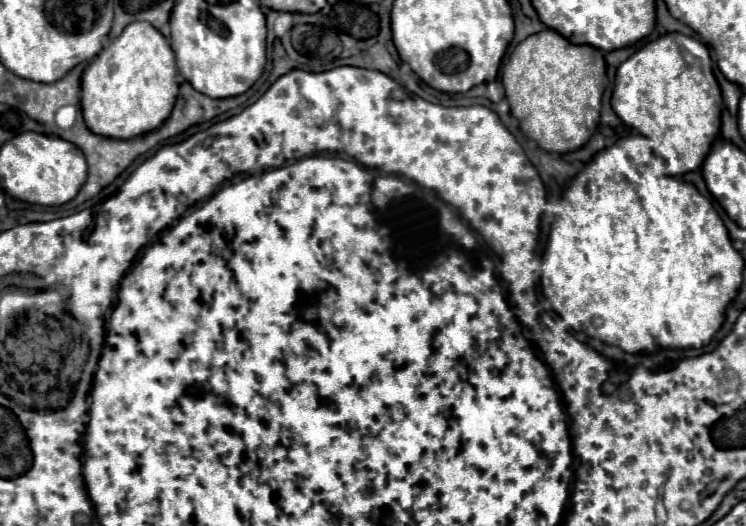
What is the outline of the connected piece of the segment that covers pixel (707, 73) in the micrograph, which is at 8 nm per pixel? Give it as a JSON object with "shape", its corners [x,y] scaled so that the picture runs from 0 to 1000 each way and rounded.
{"shape":[[[893,63],[879,78],[866,82],[828,127],[826,165],[820,177],[820,207],[839,238],[850,241],[855,253],[874,264],[875,295],[885,298],[877,302],[885,304],[877,304],[871,314],[887,319],[885,335],[909,337],[936,321],[949,295],[957,260],[966,257],[962,249],[966,238],[969,188],[953,124],[949,89],[942,80],[913,63]]]}

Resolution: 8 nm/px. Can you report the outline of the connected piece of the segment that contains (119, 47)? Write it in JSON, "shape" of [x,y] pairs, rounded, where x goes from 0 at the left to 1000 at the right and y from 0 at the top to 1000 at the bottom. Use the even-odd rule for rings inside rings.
{"shape":[[[174,44],[161,70],[150,78],[142,93],[137,93],[115,127],[110,143],[110,219],[115,230],[115,241],[145,264],[177,264],[182,257],[198,253],[212,245],[223,222],[228,219],[236,181],[240,175],[240,162],[236,158],[236,112],[228,82],[223,70],[206,55],[201,44]]]}

